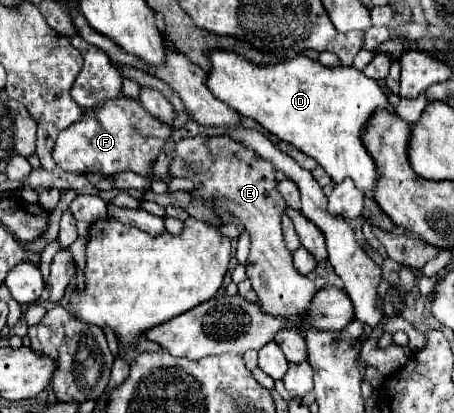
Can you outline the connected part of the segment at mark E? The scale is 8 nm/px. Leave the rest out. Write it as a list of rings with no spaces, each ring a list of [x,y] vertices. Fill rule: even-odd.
[[[190,137],[176,145],[174,161],[170,163],[172,177],[188,177],[194,181],[202,199],[222,205],[234,217],[240,219],[250,233],[250,255],[246,261],[246,275],[252,281],[252,289],[258,297],[262,313],[282,317],[290,325],[302,321],[316,295],[316,283],[300,275],[292,265],[292,253],[286,249],[280,215],[284,213],[284,199],[276,189],[276,169],[270,161],[258,157],[250,147],[234,141],[232,137]]]

